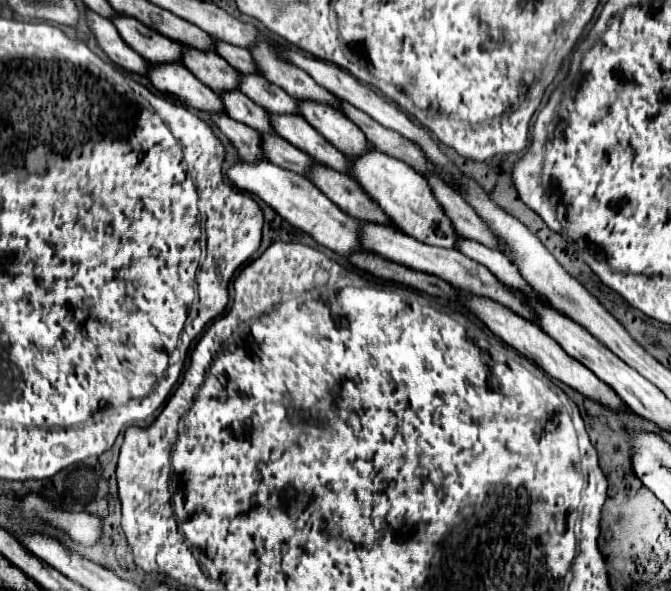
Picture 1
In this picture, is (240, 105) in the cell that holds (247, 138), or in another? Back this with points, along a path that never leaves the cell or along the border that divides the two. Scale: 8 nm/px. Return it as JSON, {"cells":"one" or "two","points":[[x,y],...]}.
{"cells":"two","points":[[225,111],[230,118],[260,132]]}

